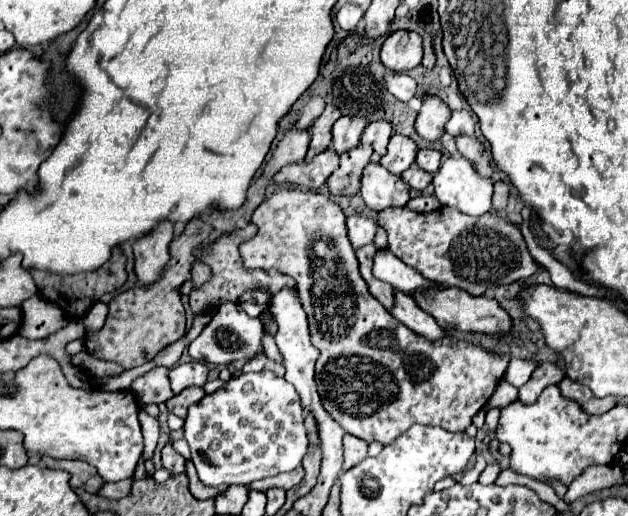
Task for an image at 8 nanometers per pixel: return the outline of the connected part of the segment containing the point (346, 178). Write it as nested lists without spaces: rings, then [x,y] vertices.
[[[358,146],[340,156],[340,168],[328,178],[328,188],[332,196],[354,196],[360,192],[360,178],[364,166],[370,162],[372,148]]]

